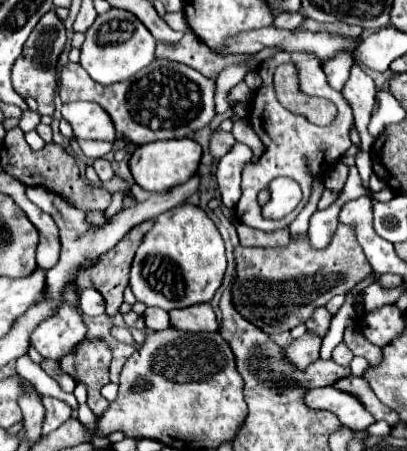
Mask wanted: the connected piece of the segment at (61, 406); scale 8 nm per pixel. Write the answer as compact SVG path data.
M43 396L43 406L47 410L45 422L43 422L43 434L49 434L49 432L57 430L63 422L67 422L71 418L71 408L57 398Z

